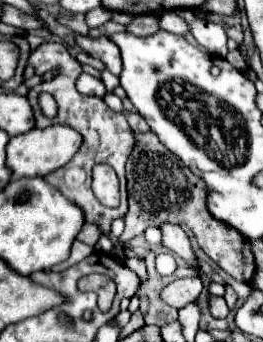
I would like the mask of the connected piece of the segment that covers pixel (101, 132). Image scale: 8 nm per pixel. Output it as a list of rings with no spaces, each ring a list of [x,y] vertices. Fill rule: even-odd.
[[[45,42],[41,44],[37,50],[31,52],[29,56],[29,64],[35,68],[37,74],[45,74],[45,72],[51,72],[53,68],[59,68],[61,72],[51,80],[51,82],[45,82],[45,84],[39,84],[35,88],[29,90],[29,102],[33,106],[33,112],[35,112],[35,120],[37,120],[37,126],[39,128],[47,128],[47,126],[53,126],[53,124],[67,124],[71,128],[75,128],[77,132],[83,134],[83,146],[79,148],[79,152],[73,156],[71,162],[67,162],[65,166],[57,168],[55,172],[47,174],[45,180],[49,184],[53,184],[55,188],[59,188],[69,200],[73,200],[75,204],[79,204],[85,212],[85,218],[87,222],[97,222],[103,230],[103,234],[109,234],[109,228],[111,228],[111,222],[115,218],[121,218],[125,212],[127,212],[127,190],[125,186],[121,188],[121,206],[117,208],[107,208],[103,206],[93,190],[91,190],[91,168],[95,164],[109,164],[119,180],[125,182],[125,160],[127,156],[131,154],[133,150],[133,132],[123,116],[123,112],[113,112],[105,102],[103,98],[97,98],[97,96],[83,96],[77,92],[75,88],[75,80],[79,78],[81,74],[81,64],[69,56],[67,48],[63,44],[57,44],[57,42]],[[41,92],[49,92],[55,102],[57,102],[57,116],[55,118],[47,118],[43,116],[43,112],[39,110],[39,94]]]

